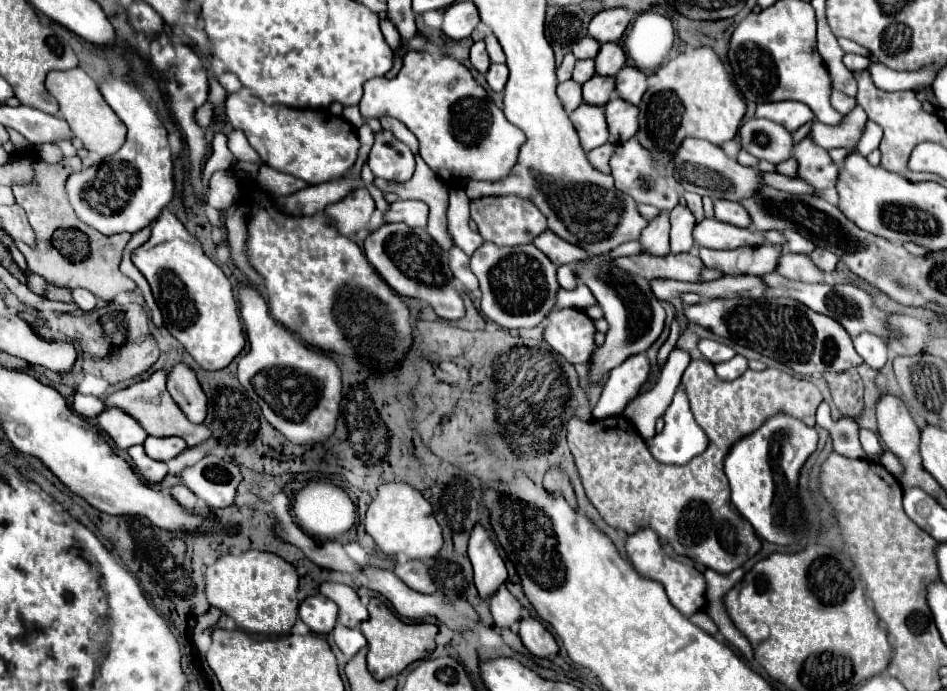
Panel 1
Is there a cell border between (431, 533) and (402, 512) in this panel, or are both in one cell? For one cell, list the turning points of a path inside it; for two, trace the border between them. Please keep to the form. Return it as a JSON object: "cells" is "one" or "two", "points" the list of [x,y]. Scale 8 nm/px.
{"cells":"one","points":[[413,530]]}

